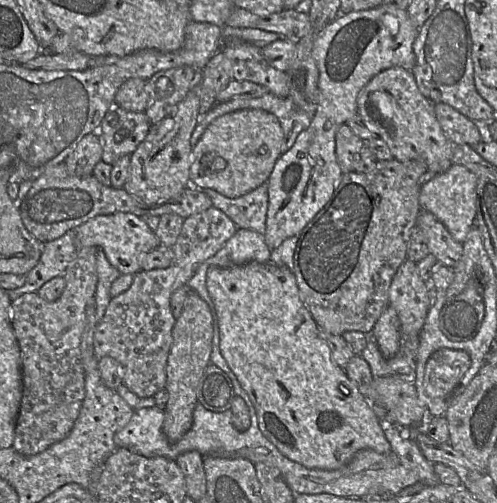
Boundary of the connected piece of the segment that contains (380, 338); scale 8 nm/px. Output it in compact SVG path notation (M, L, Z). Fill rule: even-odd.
M388 306L376 321L371 334L385 359L394 357L401 345L401 323L397 312Z

